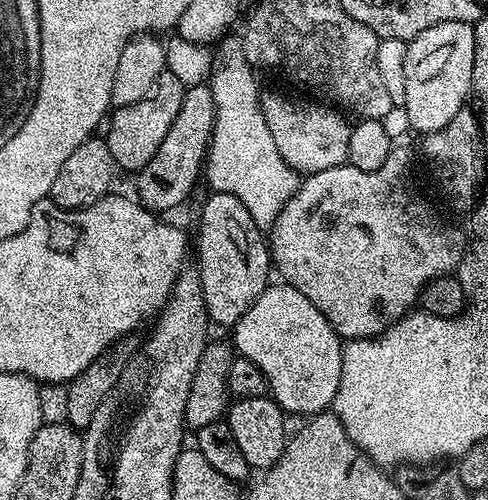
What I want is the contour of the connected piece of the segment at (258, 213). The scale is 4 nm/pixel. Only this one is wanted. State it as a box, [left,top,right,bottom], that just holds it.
[206,33,302,229]

